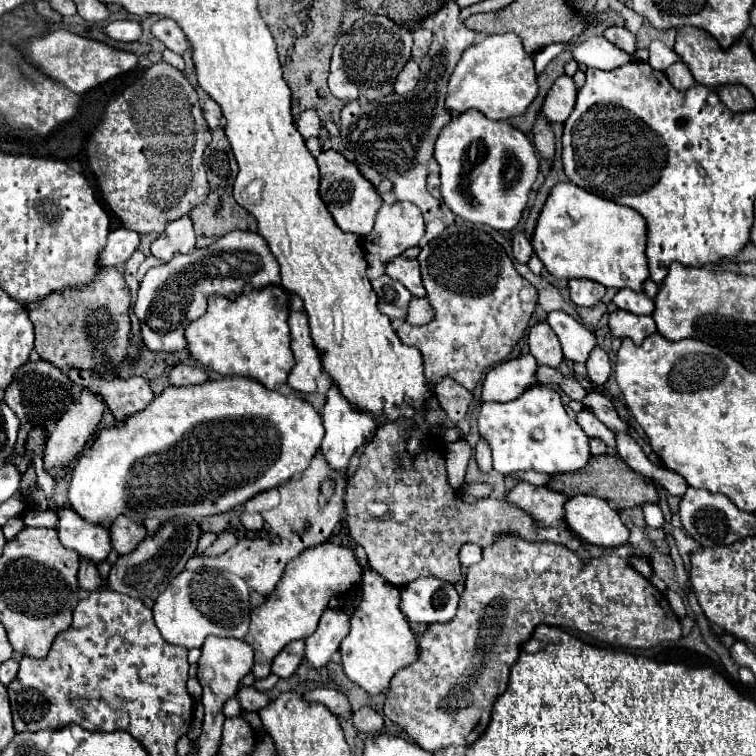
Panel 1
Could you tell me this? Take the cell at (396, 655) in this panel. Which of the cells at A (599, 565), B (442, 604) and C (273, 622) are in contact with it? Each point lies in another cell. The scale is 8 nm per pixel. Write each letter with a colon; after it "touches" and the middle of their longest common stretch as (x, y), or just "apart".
A: touches (405, 667)
B: touches (401, 609)
C: touches (360, 578)

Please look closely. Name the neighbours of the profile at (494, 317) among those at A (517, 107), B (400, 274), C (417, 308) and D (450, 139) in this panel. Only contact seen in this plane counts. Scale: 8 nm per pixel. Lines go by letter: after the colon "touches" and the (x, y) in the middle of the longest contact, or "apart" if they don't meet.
A: apart
B: touches (421, 277)
C: touches (429, 321)
D: touches (473, 225)

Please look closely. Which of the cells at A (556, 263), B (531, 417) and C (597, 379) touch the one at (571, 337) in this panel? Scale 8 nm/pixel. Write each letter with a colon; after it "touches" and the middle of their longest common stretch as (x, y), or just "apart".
A: apart
B: apart
C: touches (590, 352)

